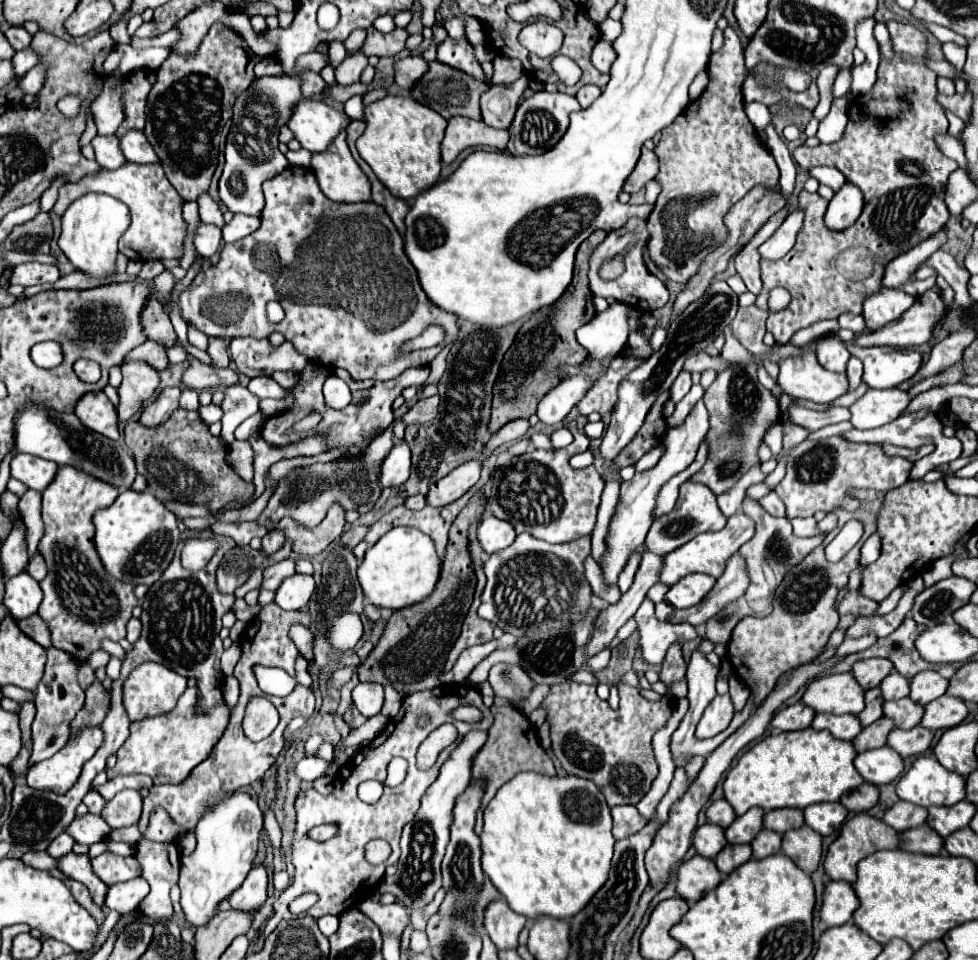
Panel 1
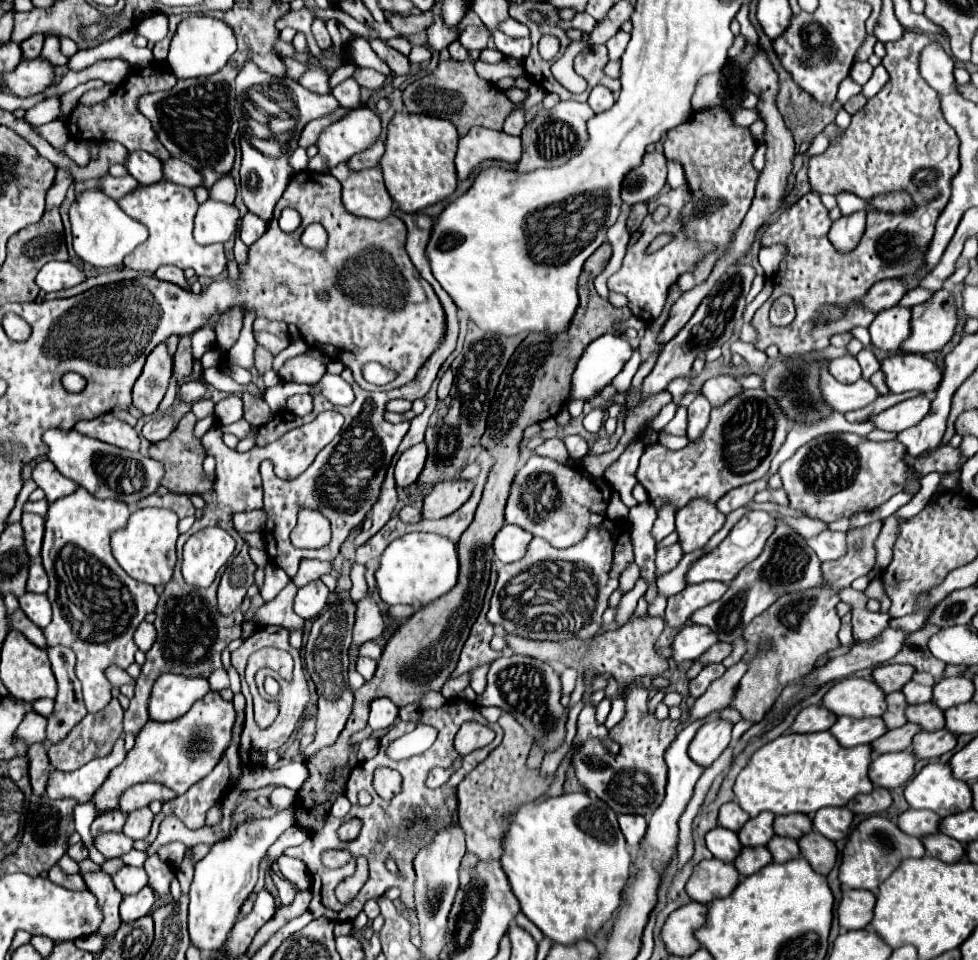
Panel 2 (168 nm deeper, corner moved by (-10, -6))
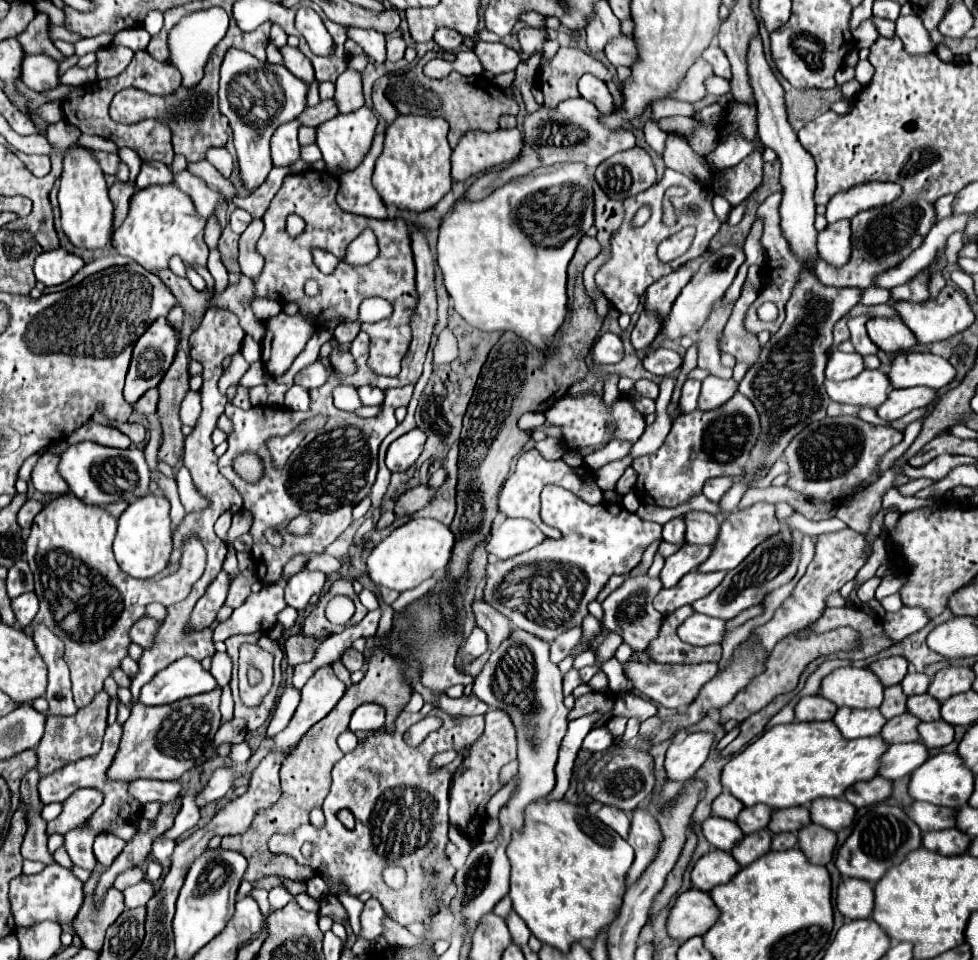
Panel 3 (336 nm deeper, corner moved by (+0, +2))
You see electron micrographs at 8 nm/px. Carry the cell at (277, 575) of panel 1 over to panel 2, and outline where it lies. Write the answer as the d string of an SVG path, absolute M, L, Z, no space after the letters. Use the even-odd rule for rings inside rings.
M303 560L301 568L297 572L297 576L293 578L293 582L297 582L297 586L305 586L313 580L319 580L323 574L329 574L333 570L331 562L319 562L319 560Z

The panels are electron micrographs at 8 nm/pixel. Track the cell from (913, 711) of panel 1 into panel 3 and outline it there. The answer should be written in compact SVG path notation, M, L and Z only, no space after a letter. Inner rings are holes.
M919 694L919 696L907 698L907 710L913 716L917 716L919 720L923 720L923 722L941 720L939 708L941 708L941 704L933 696L929 696L929 694Z

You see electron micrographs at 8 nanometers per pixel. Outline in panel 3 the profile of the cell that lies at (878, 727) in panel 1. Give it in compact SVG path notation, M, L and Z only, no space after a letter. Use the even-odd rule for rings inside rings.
M905 712L905 714L901 714L901 716L895 716L895 718L887 720L887 724L883 726L881 738L883 738L887 744L915 742L915 740L919 740L917 724L919 724L919 718L915 718L913 714Z

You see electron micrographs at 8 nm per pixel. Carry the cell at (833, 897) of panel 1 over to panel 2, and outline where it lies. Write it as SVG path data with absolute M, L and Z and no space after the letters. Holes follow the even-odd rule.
M843 890L839 904L839 924L845 930L861 930L873 920L875 894L869 890Z

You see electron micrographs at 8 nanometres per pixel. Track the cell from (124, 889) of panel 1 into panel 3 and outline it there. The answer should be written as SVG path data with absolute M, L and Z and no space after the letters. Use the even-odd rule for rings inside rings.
M141 880L139 884L135 886L129 886L123 890L123 896L125 896L125 906L127 908L139 908L139 906L145 906L151 896L153 896L153 884L147 882L147 880Z

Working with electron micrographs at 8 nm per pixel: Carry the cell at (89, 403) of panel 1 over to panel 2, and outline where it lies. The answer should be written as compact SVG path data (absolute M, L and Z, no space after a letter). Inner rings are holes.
M113 414L99 416L97 420L79 422L75 426L75 430L83 436L113 444L117 448L125 448L125 450L131 450L131 452L139 450L139 436L137 436L135 428L131 428L129 424L117 420Z

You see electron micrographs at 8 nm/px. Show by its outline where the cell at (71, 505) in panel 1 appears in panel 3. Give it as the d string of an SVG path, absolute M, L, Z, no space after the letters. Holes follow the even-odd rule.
M67 492L43 506L25 542L27 562L35 574L35 594L41 608L23 632L33 634L39 624L47 624L47 628L65 642L65 662L71 670L73 698L79 708L87 706L93 696L103 690L105 678L127 656L131 642L127 632L145 616L147 604L161 602L163 606L171 606L185 600L193 584L203 576L207 564L203 542L197 536L189 536L183 542L183 556L177 572L157 582L131 578L121 572L115 562L111 550L115 532L115 516L107 514L101 506L87 506Z

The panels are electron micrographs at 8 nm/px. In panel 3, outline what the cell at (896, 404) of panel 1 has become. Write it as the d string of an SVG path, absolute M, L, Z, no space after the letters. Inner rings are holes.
M905 388L905 390L891 390L887 402L877 408L879 418L883 420L897 420L909 414L915 408L925 408L935 398L933 388Z

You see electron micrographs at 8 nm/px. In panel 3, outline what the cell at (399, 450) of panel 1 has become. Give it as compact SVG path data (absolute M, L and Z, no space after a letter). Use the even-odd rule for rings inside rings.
M415 428L411 432L403 434L401 438L397 438L387 450L387 458L385 458L387 468L391 472L409 470L415 464L415 460L419 458L419 454L423 450L423 444L425 444L425 438L427 436L419 428Z

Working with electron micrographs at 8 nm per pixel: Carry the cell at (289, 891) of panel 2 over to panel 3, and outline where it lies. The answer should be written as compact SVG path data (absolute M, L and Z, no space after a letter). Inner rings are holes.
M277 886L273 890L269 890L269 902L271 902L271 910L277 910L277 908L283 908L289 900L293 900L293 896L283 888L283 886Z

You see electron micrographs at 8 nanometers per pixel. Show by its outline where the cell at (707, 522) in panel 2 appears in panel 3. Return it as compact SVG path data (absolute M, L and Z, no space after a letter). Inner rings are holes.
M687 512L683 516L685 524L687 524L687 532L685 532L685 540L691 544L715 544L717 540L717 532L719 532L719 522L713 514L707 512Z

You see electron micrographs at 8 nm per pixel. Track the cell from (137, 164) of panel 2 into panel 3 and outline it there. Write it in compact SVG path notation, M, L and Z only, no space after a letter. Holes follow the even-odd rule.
M143 160L137 182L139 182L137 188L147 188L151 184L169 184L169 182L173 182L173 174L165 164L157 164L153 160Z

